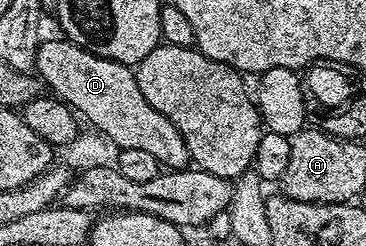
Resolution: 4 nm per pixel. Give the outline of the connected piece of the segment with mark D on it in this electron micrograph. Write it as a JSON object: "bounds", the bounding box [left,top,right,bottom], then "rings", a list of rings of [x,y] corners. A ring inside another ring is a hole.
{"bounds":[34,37,190,170],"rings":[[[63,37],[42,40],[37,47],[34,70],[61,102],[68,104],[94,126],[96,132],[115,142],[119,149],[140,149],[153,154],[166,170],[184,170],[190,162],[182,132],[173,122],[152,109],[139,90],[136,72],[125,63],[101,58]]]}

